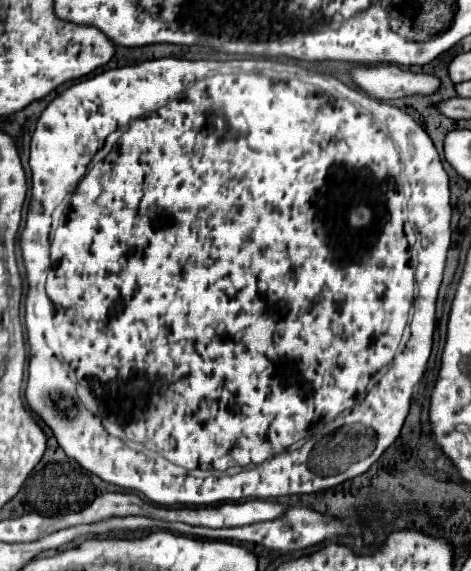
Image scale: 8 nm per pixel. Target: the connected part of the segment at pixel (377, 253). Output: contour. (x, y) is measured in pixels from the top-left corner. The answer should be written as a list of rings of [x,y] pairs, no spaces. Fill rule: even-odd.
[[[217,50],[207,56],[209,58],[199,60],[170,56],[145,60],[133,66],[113,68],[83,82],[77,82],[69,86],[63,94],[59,94],[43,110],[31,138],[29,164],[33,174],[33,188],[27,224],[21,232],[21,250],[27,264],[29,280],[29,294],[25,304],[25,326],[29,330],[31,344],[29,378],[25,390],[29,406],[37,410],[47,426],[55,432],[57,442],[65,450],[65,454],[75,458],[85,470],[97,474],[105,482],[129,488],[141,497],[145,496],[148,501],[163,506],[209,506],[243,498],[265,500],[291,494],[311,494],[323,488],[333,488],[367,472],[371,464],[377,462],[381,454],[397,440],[409,412],[413,388],[425,372],[435,330],[437,290],[443,278],[447,248],[451,244],[449,176],[439,160],[431,138],[409,114],[369,97],[357,87],[349,76],[349,70],[357,64],[343,60],[297,60],[289,56],[229,54]],[[88,166],[89,169],[92,166],[93,168],[85,176]],[[70,194],[65,220],[57,226],[53,242],[49,246],[51,214]],[[409,222],[413,226],[417,242],[407,228]],[[39,276],[71,276],[71,280],[39,280]],[[41,288],[45,288],[47,304],[51,304],[55,312],[31,312],[31,308],[35,308],[37,290],[41,292]],[[73,372],[79,384],[85,386],[101,402],[101,412],[97,412],[99,416],[89,412],[79,402],[77,384],[71,378]],[[359,388],[367,388],[367,394],[361,396]],[[65,402],[73,402],[73,412],[77,412],[77,416],[65,414]],[[101,416],[111,416],[113,422],[119,424],[119,428],[125,432],[125,438],[141,444],[141,448],[131,448],[127,442],[123,442],[123,438],[109,436],[101,422]],[[231,466],[241,466],[245,470],[231,476],[193,476],[193,470],[223,472]]]

